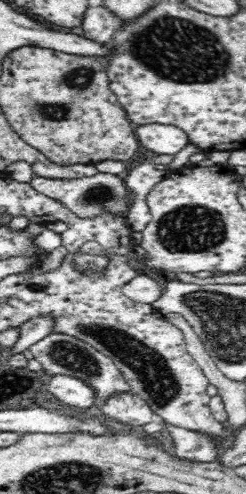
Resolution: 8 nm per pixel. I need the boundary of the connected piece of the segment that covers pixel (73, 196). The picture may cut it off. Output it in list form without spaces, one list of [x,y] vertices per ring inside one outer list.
[[[98,172],[93,176],[78,179],[48,179],[33,174],[30,183],[35,190],[64,204],[73,215],[81,218],[93,218],[103,212],[123,216],[129,206],[130,189],[123,181],[122,175]]]

